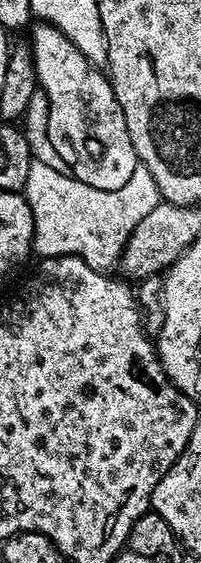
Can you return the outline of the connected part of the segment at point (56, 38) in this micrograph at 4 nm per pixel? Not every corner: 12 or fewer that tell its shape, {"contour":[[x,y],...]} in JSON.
{"contour":[[52,25],[30,44],[72,176],[126,187],[138,162],[111,80]]}

